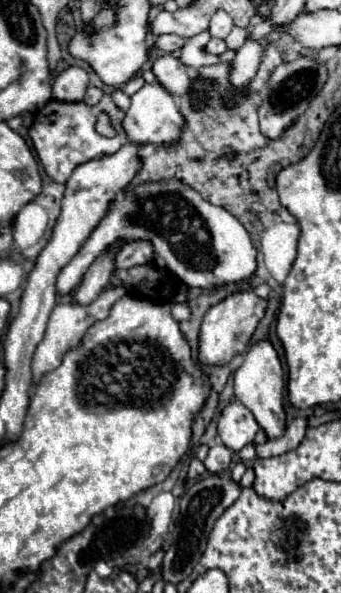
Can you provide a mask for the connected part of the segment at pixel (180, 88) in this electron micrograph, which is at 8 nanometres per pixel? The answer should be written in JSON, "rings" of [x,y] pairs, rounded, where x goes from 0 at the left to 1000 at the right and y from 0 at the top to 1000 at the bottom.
{"rings":[[[478,93],[455,99],[449,106],[449,123],[460,137],[496,153],[519,160],[543,160],[560,147],[560,130],[548,123],[548,113],[507,93]]]}

